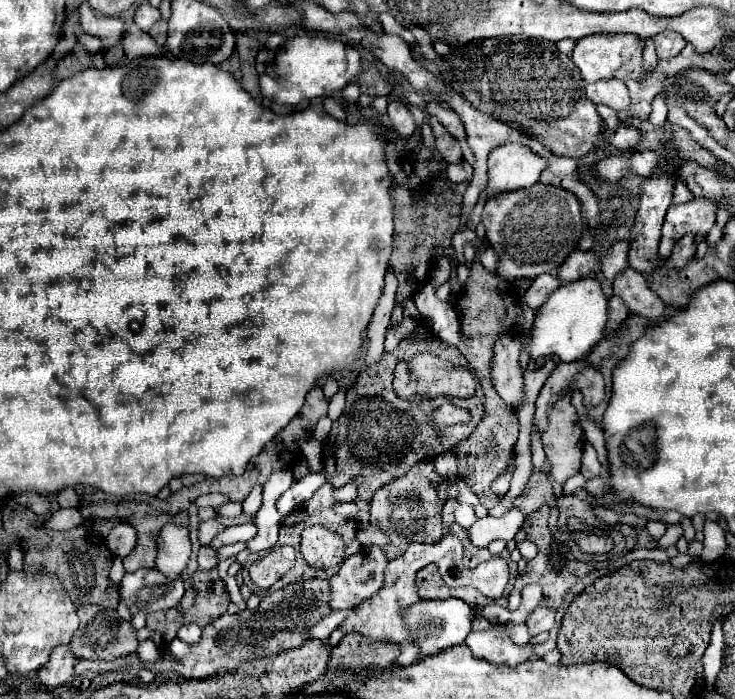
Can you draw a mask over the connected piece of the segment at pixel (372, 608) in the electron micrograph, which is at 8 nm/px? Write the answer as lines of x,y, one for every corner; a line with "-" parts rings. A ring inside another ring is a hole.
451,533
443,536
441,541
435,543
435,545
411,543
401,557
393,559
387,565
383,587
371,599
359,603
357,611
351,613
341,623
343,633
359,633
363,637
371,637
373,641
391,641
391,643
397,643
397,645
401,645
401,653
395,657
393,665
397,665
397,667
411,665
415,661
415,647
411,647
411,643
407,643
407,627
403,627
403,619
399,619
399,611
403,611
403,607
411,607
411,603
419,601
417,587
415,587
415,573
419,569
423,569
425,565
429,565
429,563
443,565
449,557
457,557
457,561
463,565
463,545

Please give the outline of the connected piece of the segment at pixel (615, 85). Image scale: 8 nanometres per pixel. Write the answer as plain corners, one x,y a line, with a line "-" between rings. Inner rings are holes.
611,79
603,83
591,83
585,89
587,99
595,105
607,105
615,111
627,111
629,109
629,91
621,79

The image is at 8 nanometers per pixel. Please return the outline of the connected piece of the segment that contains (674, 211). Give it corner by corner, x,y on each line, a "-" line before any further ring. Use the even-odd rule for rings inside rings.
693,199
691,203
671,205
663,223
663,237
659,243
659,257
667,259
675,243
685,233
709,233
715,225
715,201

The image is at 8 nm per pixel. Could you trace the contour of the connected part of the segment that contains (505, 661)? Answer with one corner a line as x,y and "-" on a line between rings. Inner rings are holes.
495,625
489,631
471,631
465,639
465,645
473,651
475,657
485,659
493,665
517,665
531,657
533,645
519,647
509,639
505,625

